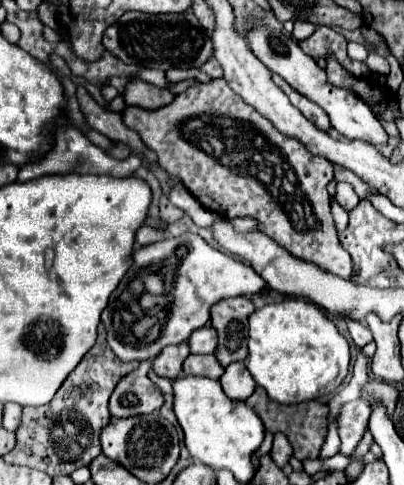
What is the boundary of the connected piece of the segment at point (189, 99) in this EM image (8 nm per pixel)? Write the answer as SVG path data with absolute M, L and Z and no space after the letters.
M212 79L208 83L196 81L184 93L176 95L176 101L156 111L126 107L122 121L126 127L140 133L146 147L158 155L160 167L168 175L178 177L206 209L218 215L228 215L230 219L252 217L258 221L258 229L290 255L352 281L352 257L338 239L330 213L330 195L326 191L326 185L334 179L332 163L312 155L298 139L280 133L264 115L238 97L224 79Z

